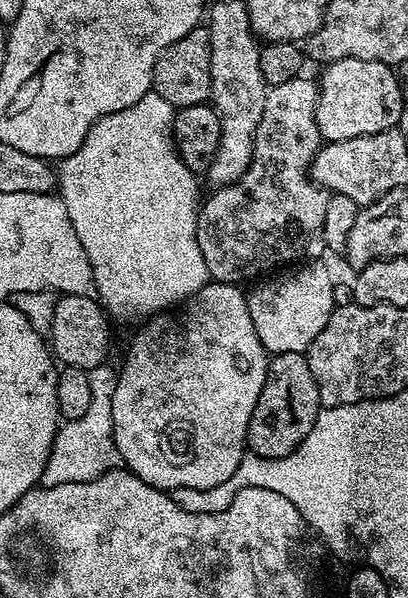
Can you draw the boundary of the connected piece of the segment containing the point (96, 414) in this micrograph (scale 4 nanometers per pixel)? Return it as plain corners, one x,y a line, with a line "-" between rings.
110,365
94,367
88,372
92,385
92,402
84,417
63,422
58,428
48,461
44,465
41,486
55,487
69,483
87,483
111,470
116,463
112,429
112,393
116,393
118,376

